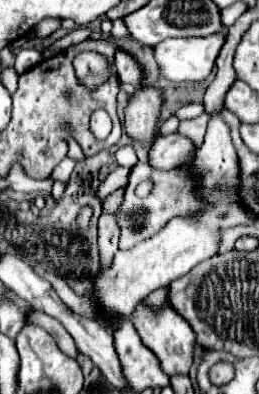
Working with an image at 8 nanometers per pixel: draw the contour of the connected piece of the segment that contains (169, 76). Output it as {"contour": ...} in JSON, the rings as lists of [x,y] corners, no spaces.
{"contour":[[[223,34],[209,38],[167,38],[153,46],[159,74],[165,80],[187,82],[205,80],[225,42]]]}

